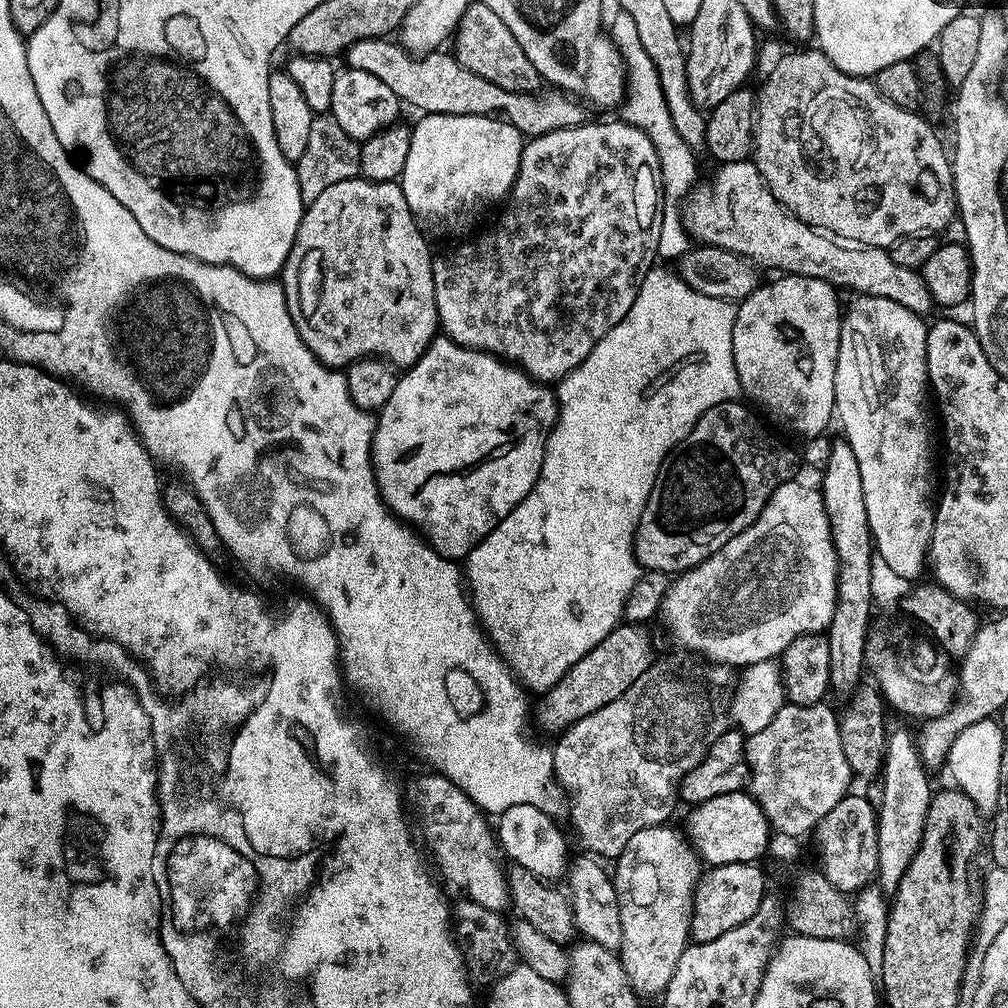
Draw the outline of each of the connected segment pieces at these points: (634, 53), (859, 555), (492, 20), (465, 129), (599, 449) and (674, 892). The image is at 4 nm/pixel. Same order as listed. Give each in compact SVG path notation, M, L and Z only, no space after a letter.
M617 11L615 15L616 17L612 20L612 28L610 27L610 35L613 42L616 43L616 49L620 52L620 57L624 59L624 66L628 74L626 95L623 104L619 105L618 112L625 124L642 130L642 134L646 134L646 138L650 138L650 143L654 146L654 154L658 154L658 162L660 163L658 187L662 193L658 253L663 259L665 256L669 262L675 262L679 260L682 254L686 254L690 247L690 237L688 231L684 228L682 209L685 200L688 199L689 192L698 184L698 179L696 180L697 153L689 144L682 142L682 134L678 134L678 130L674 130L674 122L670 118L670 109L666 106L666 98L662 94L662 82L658 78L658 70L654 66L650 54L646 54L646 50L642 50L642 42L638 42L638 29L634 27L634 18L630 18L630 14L622 11Z
M836 438L831 441L830 460L822 471L824 481L818 484L818 491L824 497L824 509L830 522L830 534L836 551L838 562L838 574L836 575L836 605L834 606L834 618L830 618L826 635L830 646L830 666L828 667L828 688L836 691L841 698L847 698L861 687L860 680L866 676L864 664L864 650L867 646L870 627L868 623L872 620L872 601L870 590L870 568L871 556L874 551L872 543L872 531L866 518L866 498L862 498L862 476L858 474L858 460L854 458L854 450L850 450L848 441Z
M473 2L462 14L460 24L454 33L454 44L456 49L454 55L456 60L466 66L466 70L474 70L474 74L482 74L486 82L494 82L494 86L502 86L502 90L507 92L536 92L541 87L542 81L538 70L526 58L526 50L518 46L518 38L510 34L510 29L506 27L506 22L490 10L482 2Z
M424 114L419 117L421 120L414 124L412 128L412 137L410 138L410 154L406 157L406 166L402 170L398 181L400 189L406 196L407 205L417 221L425 222L429 220L432 224L452 224L459 218L463 212L472 212L476 208L479 200L485 200L486 203L492 204L495 200L503 201L508 193L512 190L512 183L516 181L516 175L520 169L520 155L524 149L526 140L520 135L520 131L513 124L509 124L503 118L496 116L451 116L450 114Z
M653 266L646 274L634 298L634 306L630 306L626 318L622 318L622 322L610 329L596 343L594 350L590 350L587 358L555 385L558 405L556 422L551 425L548 433L546 454L542 470L538 474L538 482L534 482L530 494L526 494L526 498L522 498L522 502L518 502L518 506L514 506L514 510L510 510L510 514L506 514L506 518L502 518L502 522L498 522L498 526L490 530L490 534L486 534L486 538L478 542L474 550L470 550L462 564L466 588L470 593L472 607L476 609L476 619L480 627L484 629L493 648L500 653L517 681L525 689L533 693L536 691L536 694L550 691L583 655L590 653L598 642L602 642L621 623L627 599L642 573L640 563L636 560L636 527L650 498L650 490L654 490L656 475L662 462L673 446L682 443L686 434L694 430L698 418L702 418L706 410L722 402L739 401L742 396L738 370L734 366L734 322L737 305L731 300L710 298L710 294L698 294L698 290L690 290L688 283L676 275L675 271L668 269L667 272L660 267Z
M656 824L653 828L638 830L638 834L634 834L630 842L626 842L622 854L614 860L614 881L622 918L622 940L618 955L630 986L640 998L659 997L663 993L674 974L674 966L678 966L678 958L682 958L690 943L692 899L696 894L696 883L702 875L702 861L696 855L695 848L688 843L687 835L681 829L679 832L672 827L668 824Z

